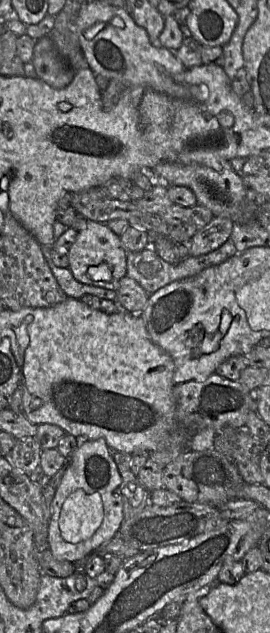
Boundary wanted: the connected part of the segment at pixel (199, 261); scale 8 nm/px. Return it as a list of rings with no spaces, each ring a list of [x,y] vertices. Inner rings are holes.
[[[231,238],[214,251],[201,256],[189,255],[177,264],[163,260],[151,247],[138,252],[127,251],[127,276],[136,280],[151,295],[172,282],[196,276],[208,267],[220,265],[238,253]]]

